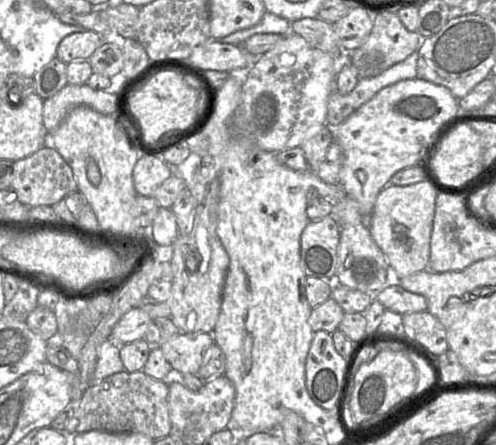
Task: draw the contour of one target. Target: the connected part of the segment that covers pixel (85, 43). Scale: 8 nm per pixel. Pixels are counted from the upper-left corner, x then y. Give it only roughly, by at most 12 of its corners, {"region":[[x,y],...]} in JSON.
{"region":[[93,31],[62,39],[56,57],[87,61],[101,46]]}

